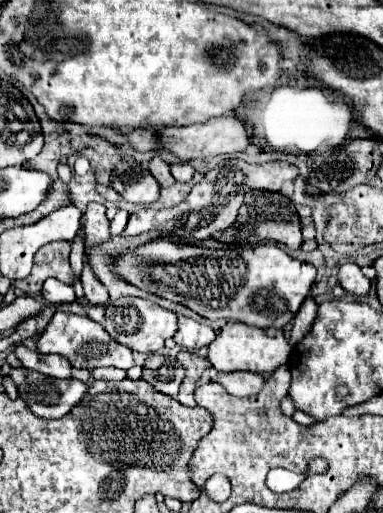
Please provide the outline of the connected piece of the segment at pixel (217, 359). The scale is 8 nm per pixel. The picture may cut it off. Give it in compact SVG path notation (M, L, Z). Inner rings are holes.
M227 322L217 338L209 344L209 362L217 372L235 372L249 370L257 374L273 372L287 364L291 346L281 328L255 328L241 322Z

